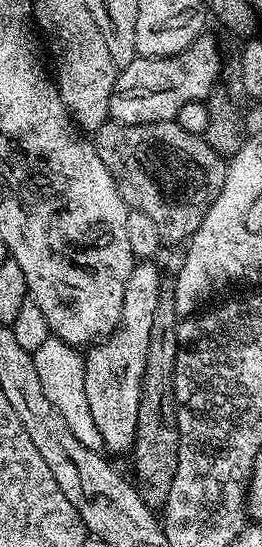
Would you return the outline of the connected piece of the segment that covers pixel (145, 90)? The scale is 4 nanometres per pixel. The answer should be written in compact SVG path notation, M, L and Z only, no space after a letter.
M204 32L199 39L180 54L168 58L140 58L136 56L128 66L116 73L113 92L109 96L109 112L111 118L121 124L153 124L154 122L170 122L178 119L181 108L187 102L201 102L211 97L219 78L219 46Z

